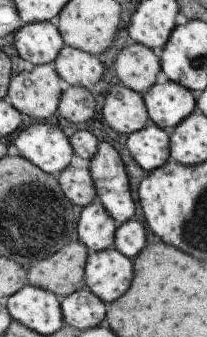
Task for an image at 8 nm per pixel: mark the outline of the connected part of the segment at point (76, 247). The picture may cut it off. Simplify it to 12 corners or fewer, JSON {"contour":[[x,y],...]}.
{"contour":[[80,241],[36,262],[27,283],[66,297],[85,285]]}

